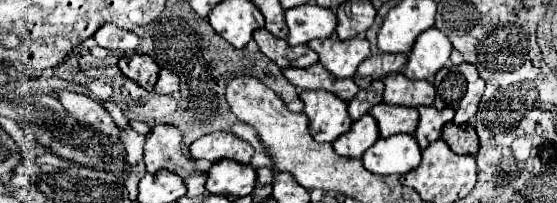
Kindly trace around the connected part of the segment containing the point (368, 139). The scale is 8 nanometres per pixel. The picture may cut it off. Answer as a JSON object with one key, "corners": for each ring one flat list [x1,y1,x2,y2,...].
{"corners":[[364,115,362,119,354,121,350,131,340,135,332,145,334,151,342,157,362,157,362,153,378,141,378,127,372,115]]}

